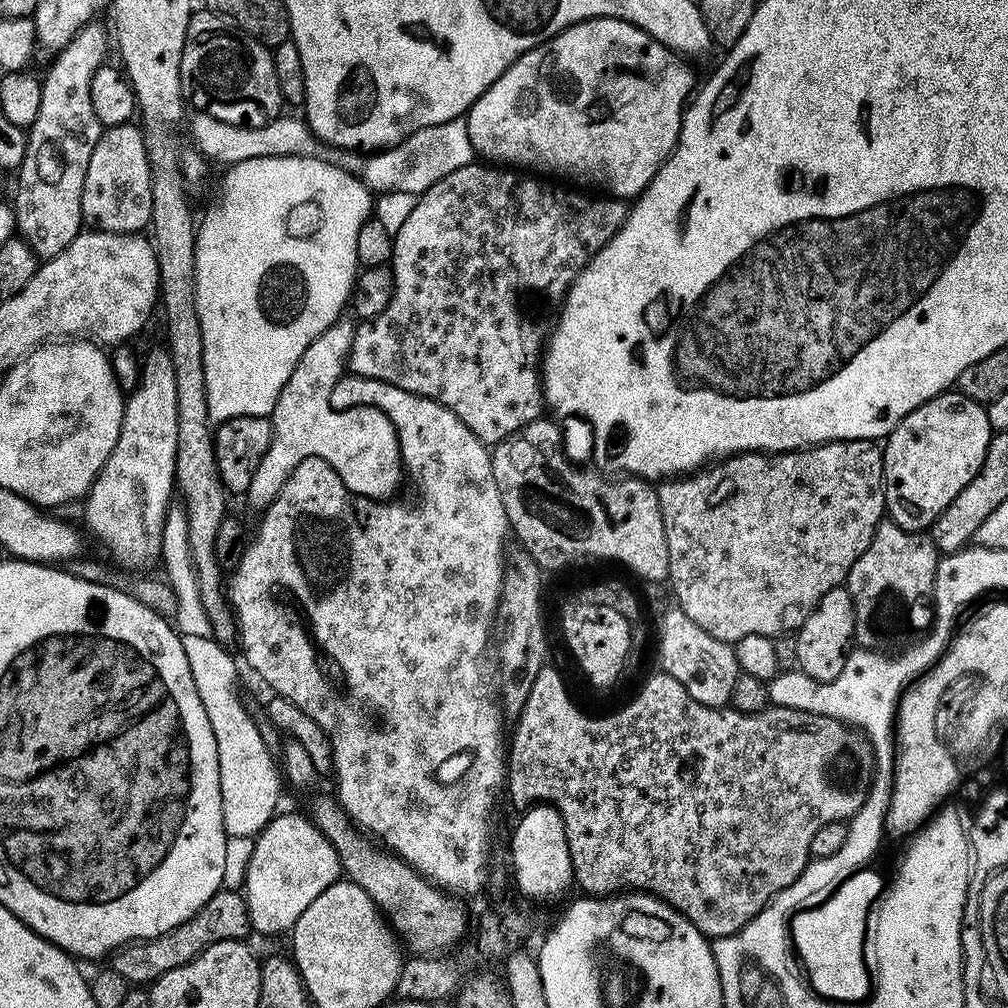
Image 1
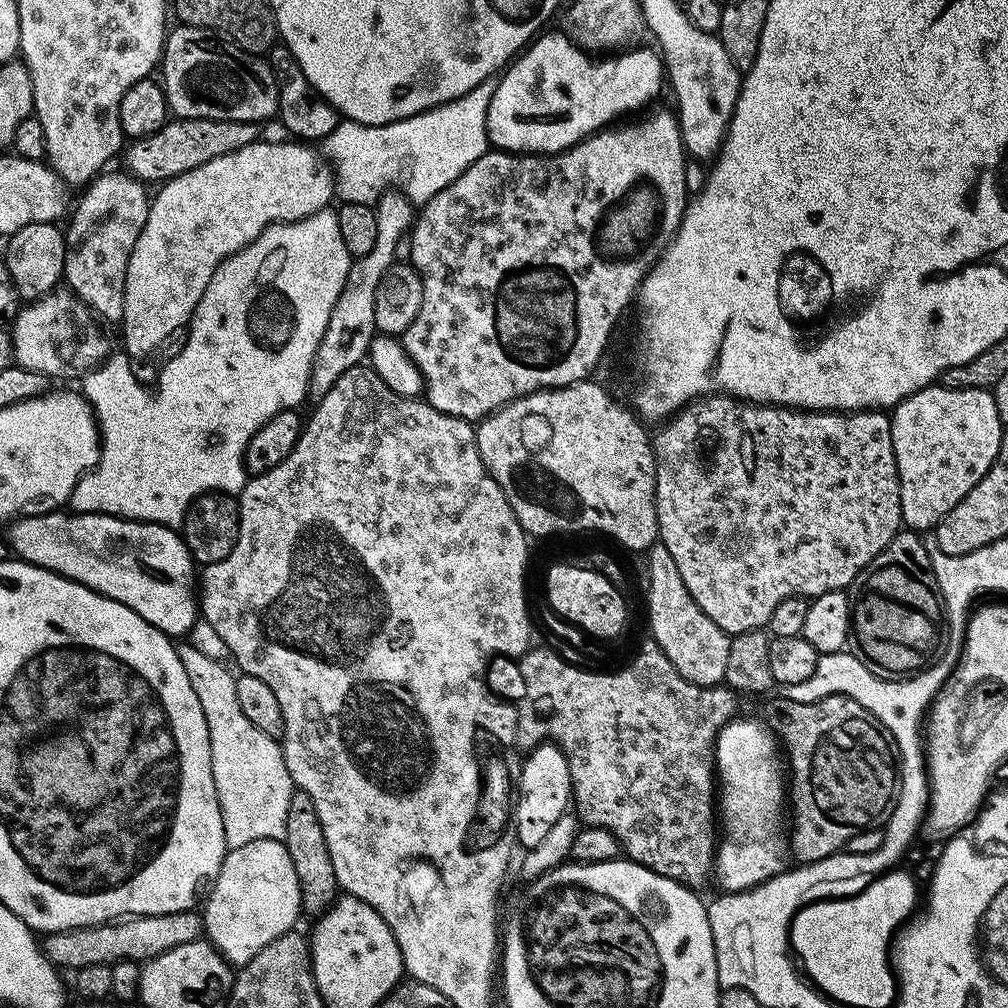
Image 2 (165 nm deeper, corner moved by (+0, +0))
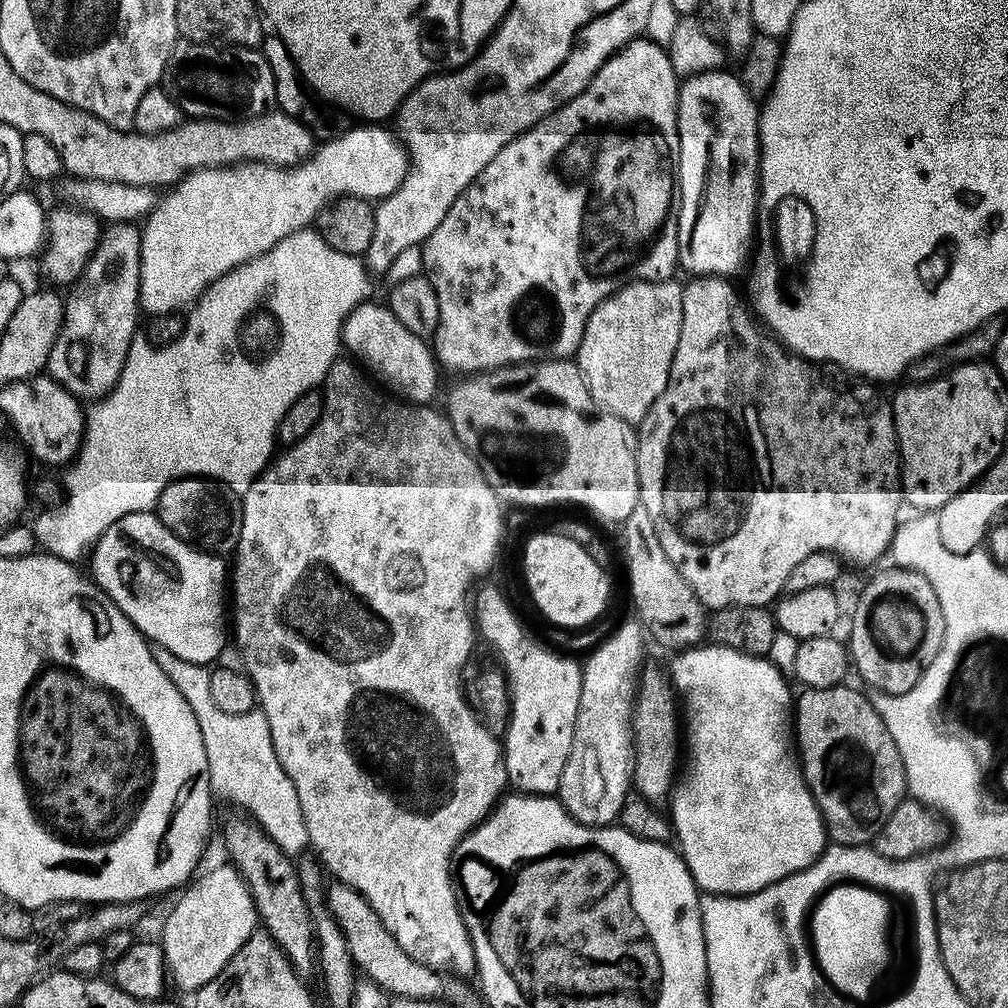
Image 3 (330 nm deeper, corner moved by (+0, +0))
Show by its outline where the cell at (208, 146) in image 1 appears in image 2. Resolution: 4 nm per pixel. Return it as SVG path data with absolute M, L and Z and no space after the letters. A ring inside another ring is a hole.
M485 82L462 94L462 98L454 98L422 114L389 124L370 126L341 119L340 124L334 126L334 130L330 130L330 134L322 140L322 156L331 167L335 195L341 196L339 199L345 204L375 205L385 192L395 190L413 206L428 204L430 198L438 194L438 190L446 190L446 186L450 186L454 178L461 176L470 165L478 162L478 158L489 151L488 128L485 124L492 90L493 85Z

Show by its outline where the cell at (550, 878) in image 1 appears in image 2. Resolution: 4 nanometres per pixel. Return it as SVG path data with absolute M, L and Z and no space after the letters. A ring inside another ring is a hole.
M551 742L536 745L523 757L518 768L518 783L514 801L514 823L516 826L516 844L524 850L531 850L546 838L550 826L558 822L558 818L566 814L572 800L572 779L570 768L566 766L566 758L562 750Z

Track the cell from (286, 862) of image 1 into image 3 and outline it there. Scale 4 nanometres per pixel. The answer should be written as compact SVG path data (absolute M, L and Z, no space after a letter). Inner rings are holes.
M231 866L225 868L212 868L205 876L197 875L179 893L176 905L168 912L168 917L164 920L164 933L158 937L158 943L164 949L164 962L167 975L187 994L195 994L199 988L206 986L210 978L214 978L238 954L238 950L250 938L252 932L257 931L258 917L256 907L252 901L252 895L244 879L239 872Z

